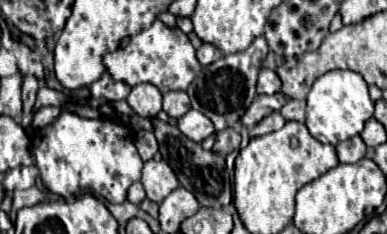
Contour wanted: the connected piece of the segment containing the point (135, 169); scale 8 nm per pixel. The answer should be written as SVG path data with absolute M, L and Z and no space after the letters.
M61 111L61 115L51 125L35 131L31 141L33 141L33 155L35 155L35 165L41 173L41 181L55 195L73 197L77 191L91 189L109 203L123 203L127 201L127 189L141 179L143 161L133 141L133 129L125 123L117 123L107 117L87 119L71 111Z

